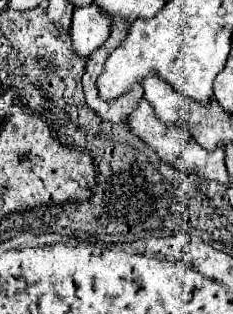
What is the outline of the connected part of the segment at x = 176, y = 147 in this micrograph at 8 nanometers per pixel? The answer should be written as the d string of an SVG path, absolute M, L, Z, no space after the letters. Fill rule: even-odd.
M145 98L139 102L137 110L129 114L127 124L131 126L133 136L143 140L153 152L157 152L165 164L175 164L179 160L187 130L161 124L153 114L153 106Z

